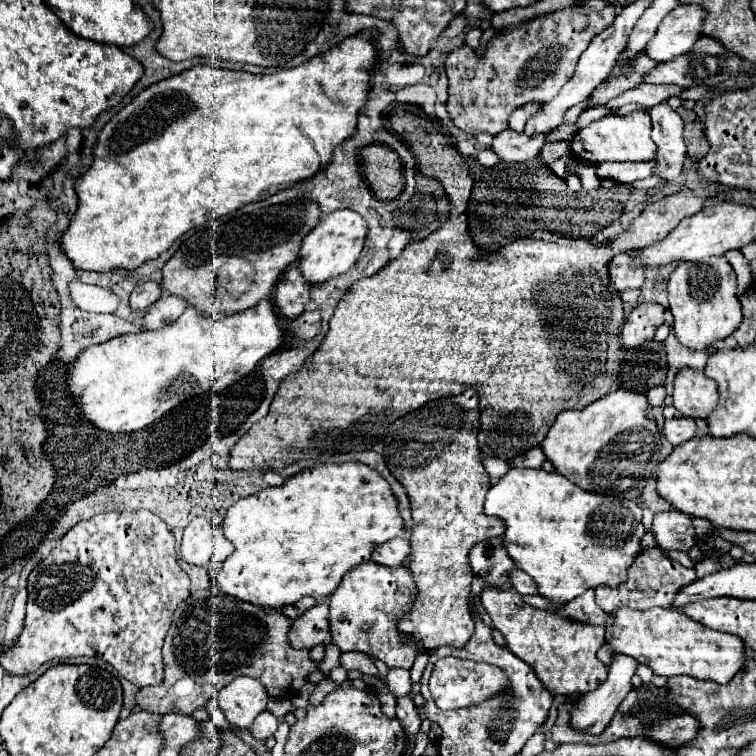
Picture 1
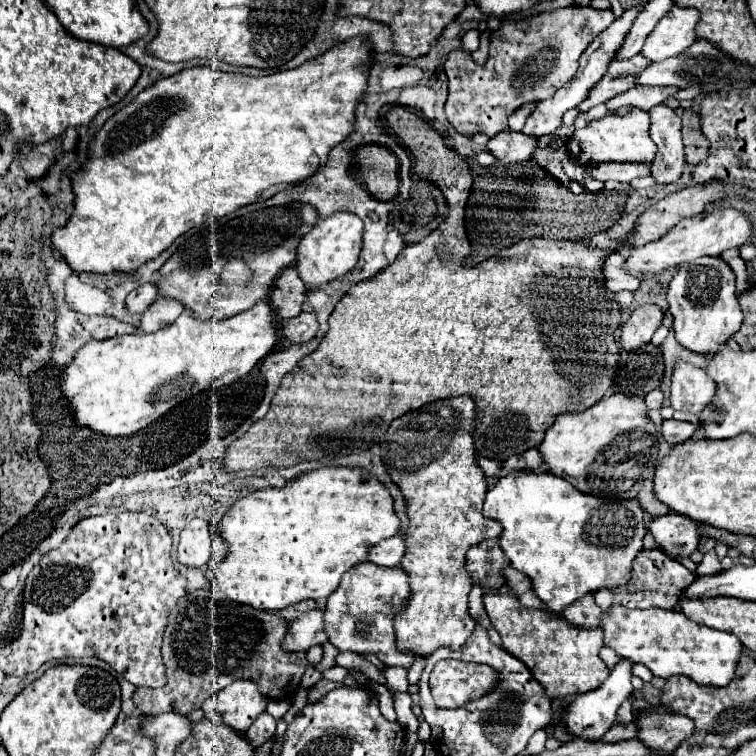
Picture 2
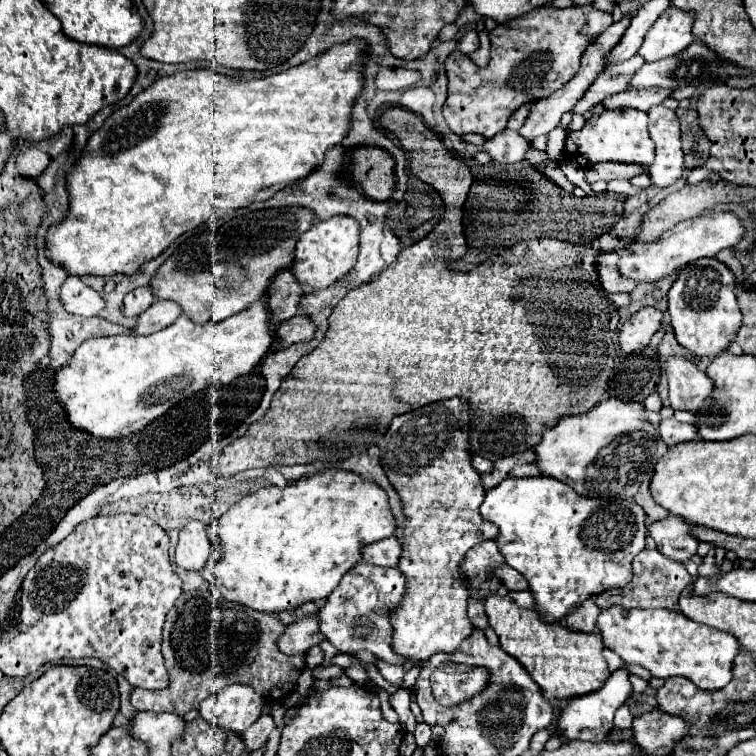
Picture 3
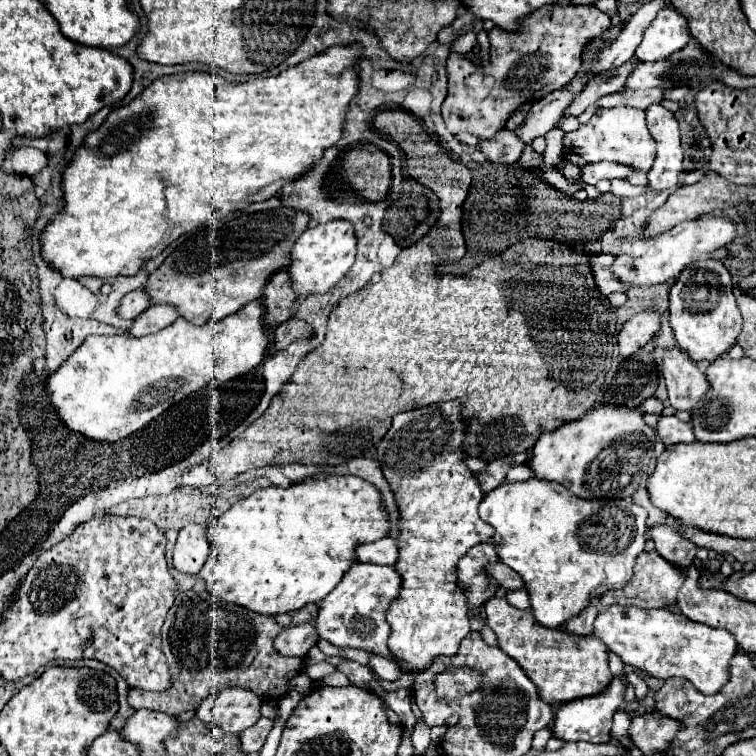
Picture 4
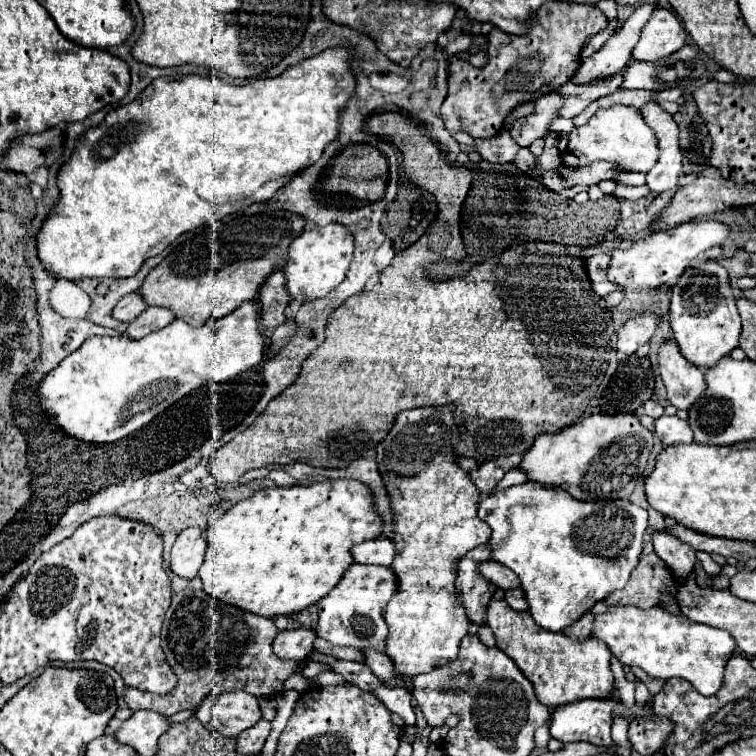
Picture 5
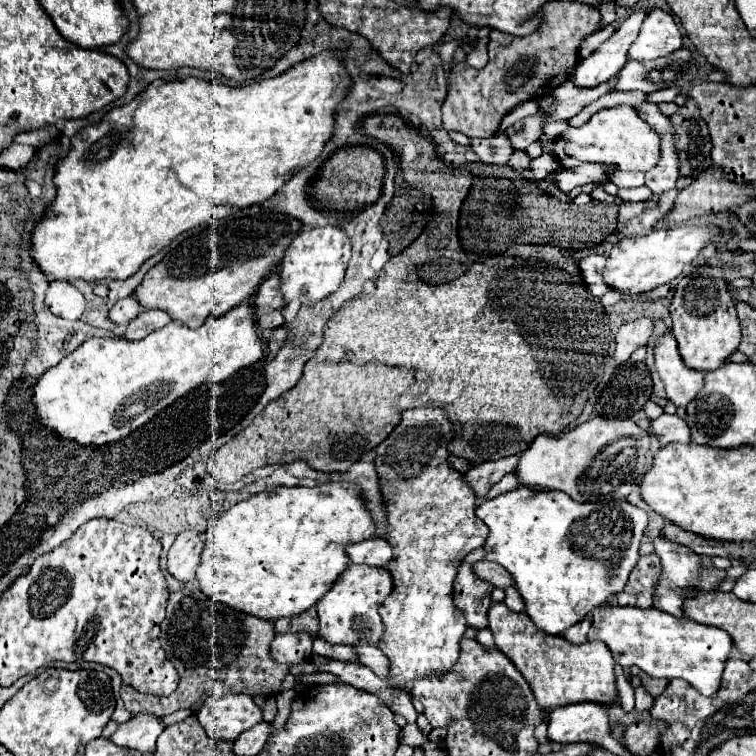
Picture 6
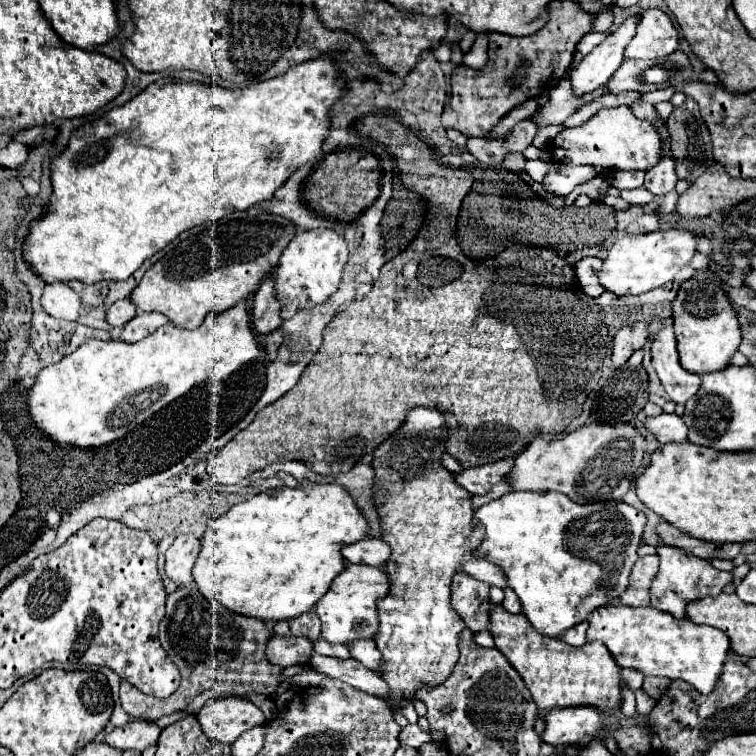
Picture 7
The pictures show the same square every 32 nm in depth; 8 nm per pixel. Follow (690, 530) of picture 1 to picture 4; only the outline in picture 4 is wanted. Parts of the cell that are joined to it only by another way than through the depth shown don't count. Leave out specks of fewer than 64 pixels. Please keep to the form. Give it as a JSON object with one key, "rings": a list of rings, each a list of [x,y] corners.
{"rings":[[[670,520],[668,524],[656,526],[650,530],[650,538],[654,540],[654,550],[680,570],[686,570],[694,564],[696,558],[696,546],[690,546],[680,534],[678,534],[680,522]]]}

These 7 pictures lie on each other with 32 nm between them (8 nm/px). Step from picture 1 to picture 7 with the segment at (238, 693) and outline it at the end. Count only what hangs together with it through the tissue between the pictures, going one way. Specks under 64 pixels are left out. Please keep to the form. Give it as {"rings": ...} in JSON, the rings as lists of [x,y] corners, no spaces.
{"rings":[[[236,696],[210,700],[198,714],[204,734],[218,744],[234,744],[240,734],[266,722],[262,710]]]}

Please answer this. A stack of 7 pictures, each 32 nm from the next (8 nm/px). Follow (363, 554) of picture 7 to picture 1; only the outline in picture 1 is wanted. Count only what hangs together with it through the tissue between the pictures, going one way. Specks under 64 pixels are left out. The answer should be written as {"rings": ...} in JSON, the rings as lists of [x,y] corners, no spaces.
{"rings":[[[392,538],[372,550],[370,560],[382,566],[402,566],[410,554],[410,542],[406,538]]]}

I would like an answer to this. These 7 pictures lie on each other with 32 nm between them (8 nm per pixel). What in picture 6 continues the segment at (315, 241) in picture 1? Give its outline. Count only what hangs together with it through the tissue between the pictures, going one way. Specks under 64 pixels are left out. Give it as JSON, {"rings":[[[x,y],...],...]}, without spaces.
{"rings":[[[334,226],[326,228],[306,228],[300,230],[300,234],[290,242],[290,246],[284,252],[278,276],[280,276],[280,292],[284,302],[292,302],[298,298],[302,306],[312,306],[332,292],[338,290],[346,266],[350,260],[350,240],[342,230]]]}

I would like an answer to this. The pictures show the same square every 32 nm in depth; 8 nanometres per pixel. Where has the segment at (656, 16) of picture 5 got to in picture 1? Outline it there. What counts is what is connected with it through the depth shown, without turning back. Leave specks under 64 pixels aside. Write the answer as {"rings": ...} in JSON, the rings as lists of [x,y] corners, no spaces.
{"rings":[[[676,6],[658,26],[654,38],[646,44],[644,52],[656,62],[666,62],[678,54],[686,54],[690,46],[700,38],[698,30],[704,22],[704,10],[700,6]]]}

